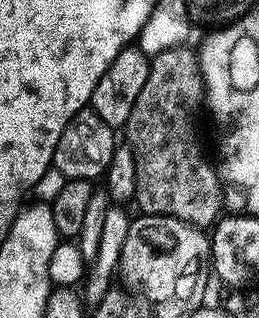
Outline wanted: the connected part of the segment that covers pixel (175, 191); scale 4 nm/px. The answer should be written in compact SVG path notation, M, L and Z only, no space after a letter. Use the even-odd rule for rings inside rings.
M186 44L176 49L162 49L151 57L149 79L145 79L145 87L141 95L137 95L137 103L133 103L133 111L129 111L129 119L125 126L127 132L126 148L131 150L135 164L135 199L139 205L138 212L146 215L176 217L187 225L196 227L214 226L220 216L219 197L215 194L217 173L207 162L203 149L199 146L199 133L195 130L195 112L199 104L204 104L205 90L201 80L201 63L197 53L187 49Z

